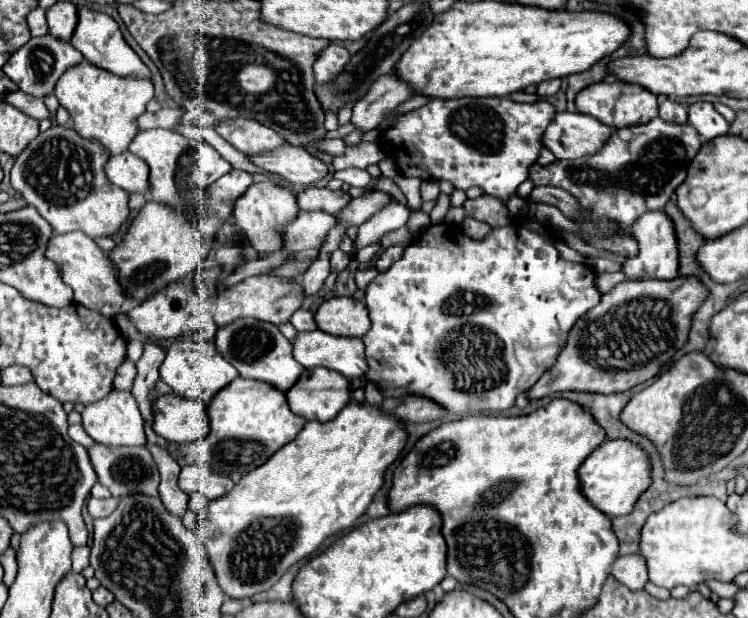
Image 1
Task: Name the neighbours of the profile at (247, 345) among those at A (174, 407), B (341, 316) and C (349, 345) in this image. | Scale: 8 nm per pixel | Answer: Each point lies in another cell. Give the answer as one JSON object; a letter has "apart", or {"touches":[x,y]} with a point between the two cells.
{"A":"apart","B":"apart","C":{"touches":[294,357]}}

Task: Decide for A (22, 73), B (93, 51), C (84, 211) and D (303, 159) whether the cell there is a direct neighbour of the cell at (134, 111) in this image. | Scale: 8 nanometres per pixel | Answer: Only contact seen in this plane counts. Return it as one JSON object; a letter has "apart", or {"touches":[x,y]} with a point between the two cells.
{"A":{"touches":[64,73]},"B":{"touches":[114,73]},"C":{"touches":[96,142]},"D":"apart"}

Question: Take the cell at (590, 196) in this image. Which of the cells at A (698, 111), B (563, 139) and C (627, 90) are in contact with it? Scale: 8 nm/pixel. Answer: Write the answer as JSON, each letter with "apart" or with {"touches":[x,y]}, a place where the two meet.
{"A":{"touches":[696,130]},"B":{"touches":[588,154]},"C":{"touches":[636,125]}}

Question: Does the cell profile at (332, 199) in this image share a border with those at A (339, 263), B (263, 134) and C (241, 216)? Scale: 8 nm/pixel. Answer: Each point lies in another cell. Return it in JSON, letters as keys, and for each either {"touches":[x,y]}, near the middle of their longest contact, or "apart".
{"A":"apart","B":"apart","C":{"touches":[296,200]}}

